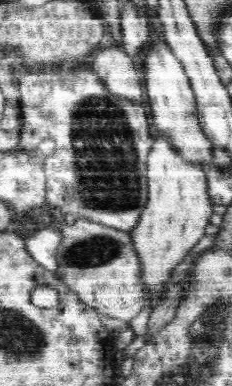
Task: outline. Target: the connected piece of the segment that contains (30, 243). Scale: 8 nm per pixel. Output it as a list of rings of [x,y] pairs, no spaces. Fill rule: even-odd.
[[[47,226],[25,238],[25,246],[27,252],[37,264],[50,272],[56,273],[56,254],[61,246],[61,240],[60,231]]]

